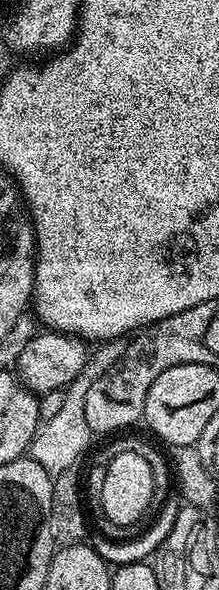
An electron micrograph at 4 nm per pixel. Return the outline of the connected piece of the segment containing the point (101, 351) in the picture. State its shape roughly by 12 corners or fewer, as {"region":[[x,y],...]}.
{"region":[[100,343],[66,390],[66,403],[43,422],[30,456],[60,469],[94,440],[86,391],[124,353]]}

